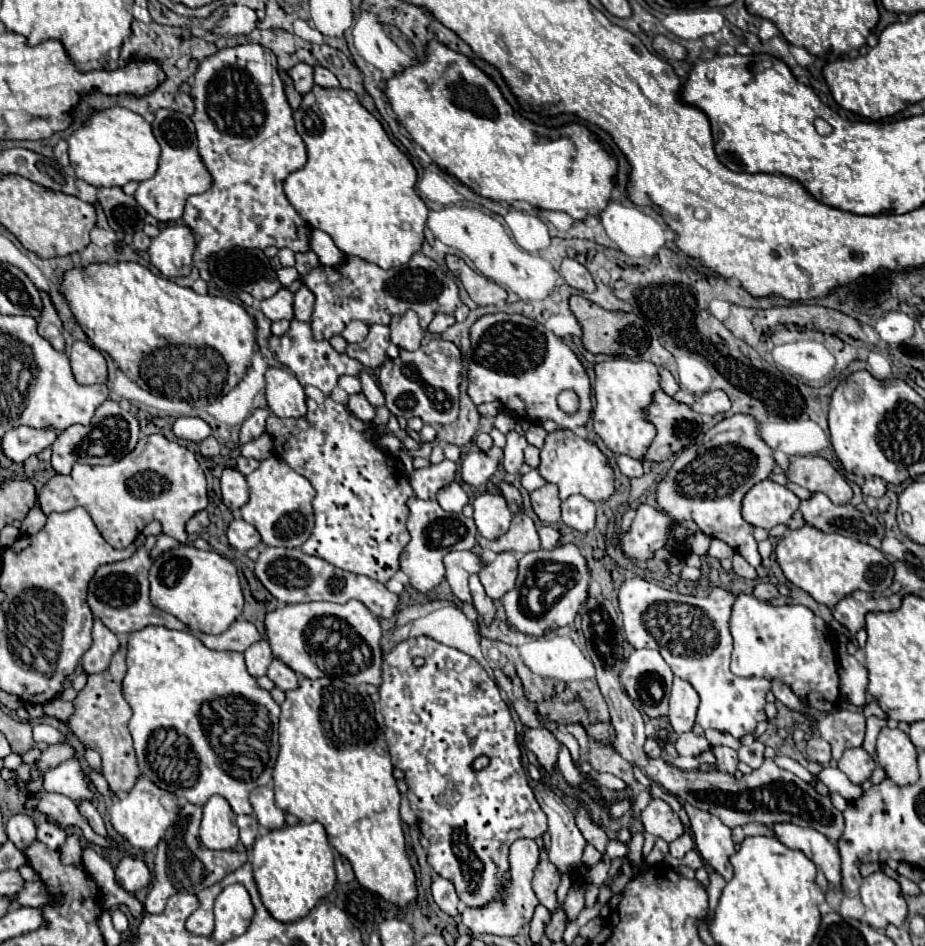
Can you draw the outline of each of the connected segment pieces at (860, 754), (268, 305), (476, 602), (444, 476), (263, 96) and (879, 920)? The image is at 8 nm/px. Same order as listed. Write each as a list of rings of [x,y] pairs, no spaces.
[[[861,746],[845,750],[839,760],[839,770],[843,770],[855,784],[863,784],[871,776],[873,768],[875,768],[873,758]]]
[[[281,288],[273,298],[263,300],[259,306],[269,320],[293,320],[293,292],[287,288]]]
[[[473,574],[469,578],[469,588],[471,588],[471,594],[473,594],[473,606],[479,612],[479,616],[483,620],[491,620],[495,616],[495,602],[485,594],[485,588],[479,582],[477,574]]]
[[[443,460],[441,464],[433,464],[433,466],[415,470],[409,476],[409,482],[413,482],[411,486],[417,498],[435,500],[439,490],[455,480],[455,472],[457,472],[457,464],[451,460]]]
[[[245,44],[245,46],[233,46],[223,48],[217,54],[205,58],[199,64],[199,70],[195,74],[195,84],[191,88],[191,98],[195,102],[195,114],[191,116],[197,138],[199,138],[199,154],[207,166],[207,170],[213,174],[213,184],[203,194],[195,194],[187,200],[183,220],[193,230],[197,238],[193,260],[207,260],[211,254],[243,246],[243,248],[258,248],[264,250],[267,246],[277,248],[289,248],[293,252],[309,252],[311,250],[311,226],[299,218],[299,212],[287,202],[287,196],[283,194],[283,182],[287,180],[287,174],[293,170],[299,170],[307,162],[307,148],[305,142],[299,138],[293,122],[293,110],[285,98],[283,82],[277,74],[277,68],[273,68],[273,80],[271,84],[263,86],[253,82],[251,74],[245,68],[243,56],[259,56],[261,54],[259,44]]]
[[[873,872],[869,874],[863,884],[861,884],[861,900],[865,904],[865,916],[863,920],[871,926],[871,928],[877,928],[877,930],[883,930],[887,928],[889,924],[893,926],[903,926],[905,922],[905,916],[907,916],[907,904],[905,904],[905,898],[901,894],[901,888],[899,884],[889,878],[885,872]]]

